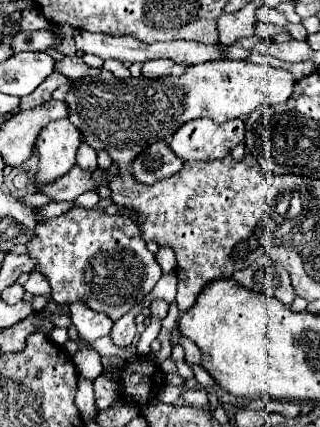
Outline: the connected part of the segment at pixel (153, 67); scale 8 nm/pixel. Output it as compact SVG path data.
M153 59L143 63L143 77L147 79L159 79L163 75L183 75L185 65L175 63L171 59Z

